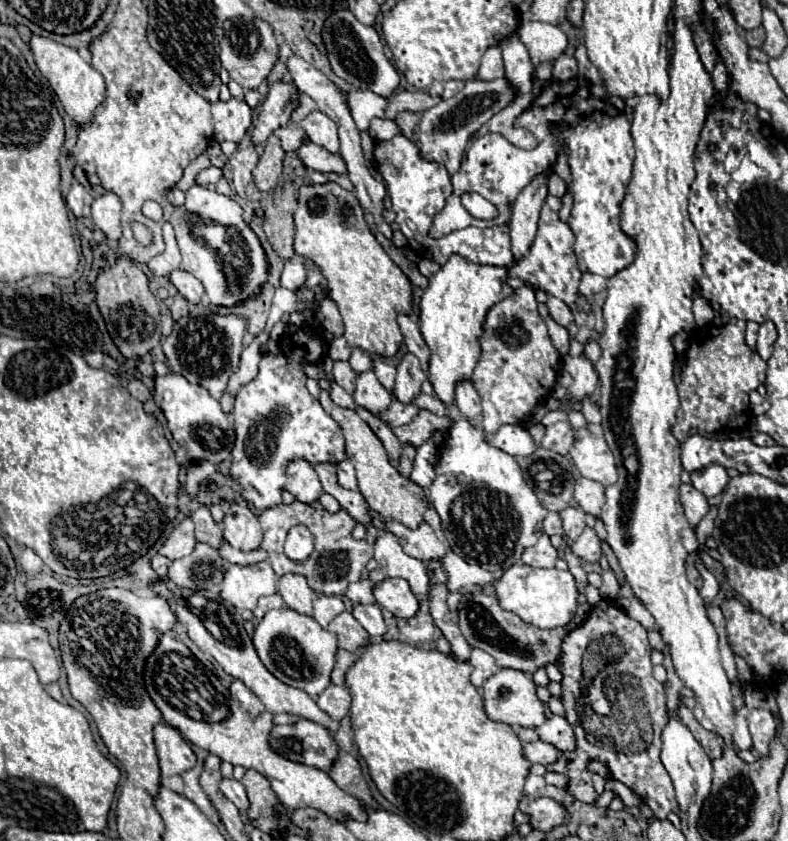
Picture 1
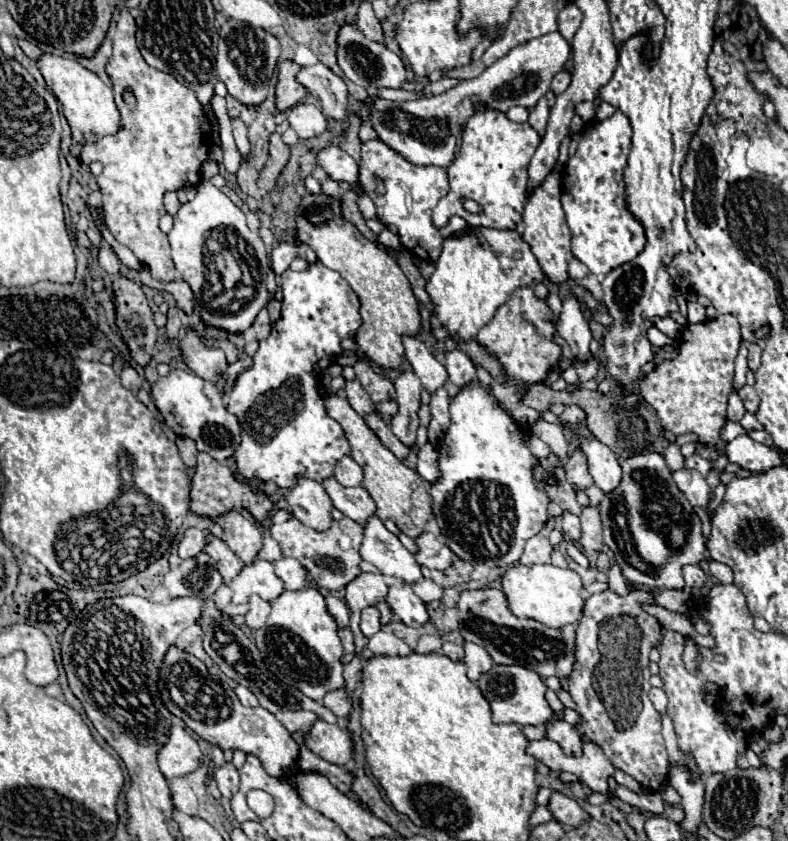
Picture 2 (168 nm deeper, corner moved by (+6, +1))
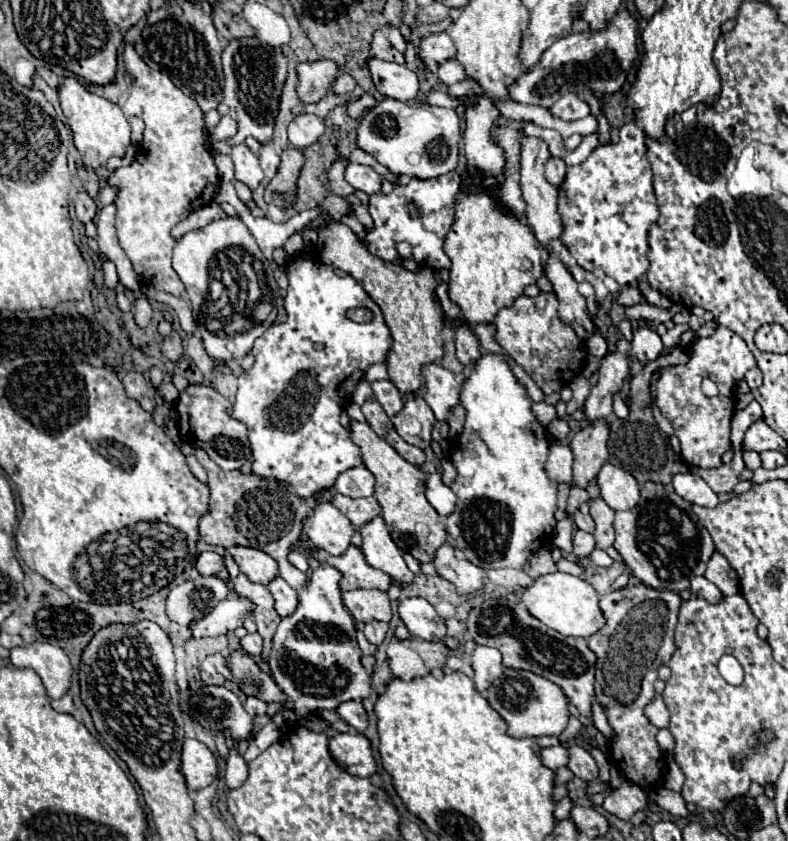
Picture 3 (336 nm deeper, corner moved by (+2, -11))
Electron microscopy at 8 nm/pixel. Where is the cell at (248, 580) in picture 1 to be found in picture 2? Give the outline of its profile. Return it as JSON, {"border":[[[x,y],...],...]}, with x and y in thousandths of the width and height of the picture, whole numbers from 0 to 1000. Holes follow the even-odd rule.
{"border":[[[324,666],[321,671],[308,673],[308,678],[288,697],[296,704],[296,718],[311,718],[321,706],[346,716],[359,704],[359,692],[349,685],[346,671],[336,666]]]}

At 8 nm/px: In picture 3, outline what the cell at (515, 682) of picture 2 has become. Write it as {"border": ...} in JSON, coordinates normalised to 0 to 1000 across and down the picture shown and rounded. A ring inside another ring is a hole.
{"border":[[[641,794],[638,801],[623,813],[623,818],[618,823],[621,823],[618,835],[643,859],[643,863],[646,863],[643,870],[651,878],[709,875],[722,859],[722,842],[720,842],[722,832],[717,828],[717,823],[707,813],[702,813],[676,799]]]}

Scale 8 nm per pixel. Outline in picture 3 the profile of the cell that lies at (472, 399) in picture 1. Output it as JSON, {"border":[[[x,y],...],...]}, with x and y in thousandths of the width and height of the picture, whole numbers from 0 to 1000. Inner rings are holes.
{"border":[[[585,385],[577,395],[577,411],[580,411],[580,426],[588,435],[593,433],[600,433],[608,423],[610,423],[610,411],[608,411],[608,404],[605,400],[600,397],[598,388],[595,385]]]}

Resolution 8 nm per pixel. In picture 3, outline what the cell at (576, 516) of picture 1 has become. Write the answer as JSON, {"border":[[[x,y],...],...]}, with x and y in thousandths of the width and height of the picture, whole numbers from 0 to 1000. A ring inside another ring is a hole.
{"border":[[[732,630],[727,637],[727,659],[732,663],[745,663],[755,654],[755,640],[747,633]]]}

